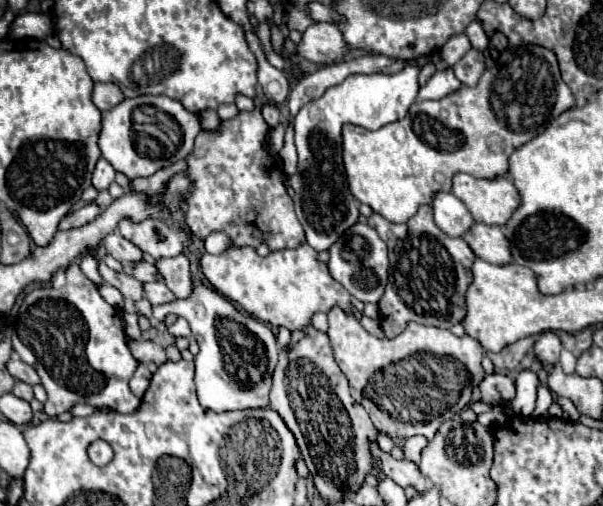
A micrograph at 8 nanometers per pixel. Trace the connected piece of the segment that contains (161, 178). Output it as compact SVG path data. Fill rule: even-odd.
M176 162L170 168L164 168L160 172L156 172L154 176L148 178L136 178L132 180L132 190L136 192L146 192L146 194L158 194L164 190L166 182L170 180L170 176L174 176L176 172L186 172L186 162Z

